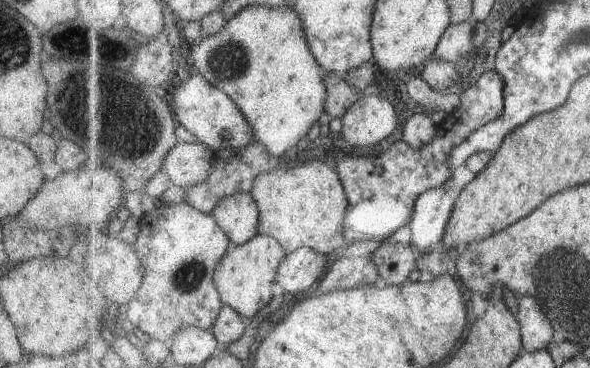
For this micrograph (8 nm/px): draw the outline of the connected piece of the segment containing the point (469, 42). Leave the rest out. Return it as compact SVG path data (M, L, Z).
M474 19L466 20L461 24L451 24L439 41L439 46L435 49L435 57L456 63L456 61L468 57L470 51L476 51L474 35L472 35L474 25L476 25Z

